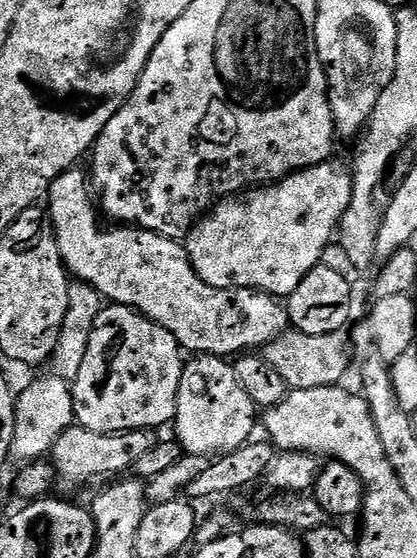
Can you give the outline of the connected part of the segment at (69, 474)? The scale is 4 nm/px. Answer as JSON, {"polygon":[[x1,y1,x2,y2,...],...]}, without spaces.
{"polygon":[[80,427,68,429,59,435,51,450,51,464,57,471,58,478,69,481,97,481,100,477,117,479,128,471,136,470,139,459,156,447,159,440,156,432,148,429,136,429,126,433,100,433,87,431]]}

